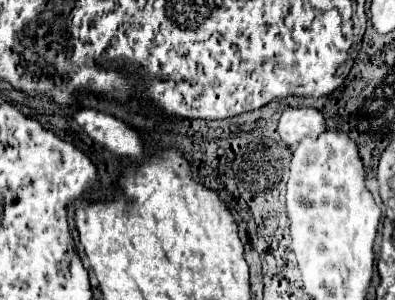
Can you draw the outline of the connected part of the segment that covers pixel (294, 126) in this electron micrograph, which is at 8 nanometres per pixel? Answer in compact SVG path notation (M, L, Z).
M310 106L288 108L280 116L278 132L288 146L298 146L304 136L316 138L326 130L326 120L320 110Z

